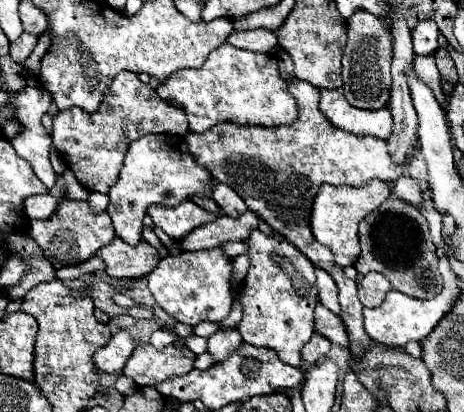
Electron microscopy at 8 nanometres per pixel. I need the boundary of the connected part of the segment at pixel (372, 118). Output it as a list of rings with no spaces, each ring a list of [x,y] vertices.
[[[342,87],[332,91],[322,91],[320,109],[328,117],[328,121],[332,121],[332,125],[350,131],[354,135],[372,135],[388,139],[392,131],[392,115],[388,107],[382,107],[378,111],[356,109],[350,103],[346,103]]]

